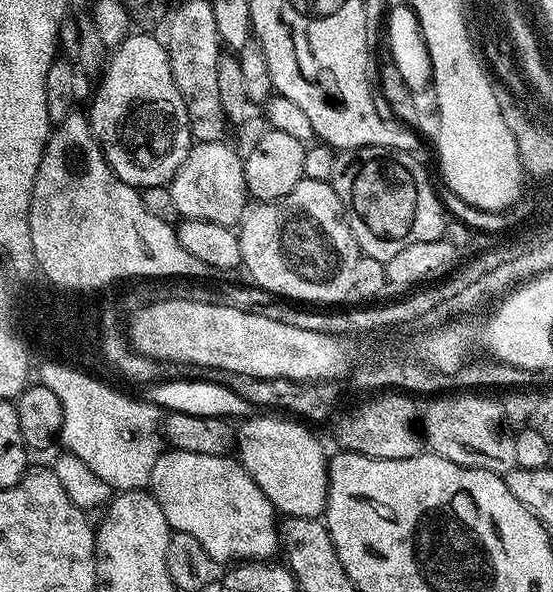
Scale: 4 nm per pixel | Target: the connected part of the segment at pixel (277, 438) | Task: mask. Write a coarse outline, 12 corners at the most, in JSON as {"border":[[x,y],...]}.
{"border":[[296,418],[235,431],[245,472],[282,516],[324,516],[329,465]]}

